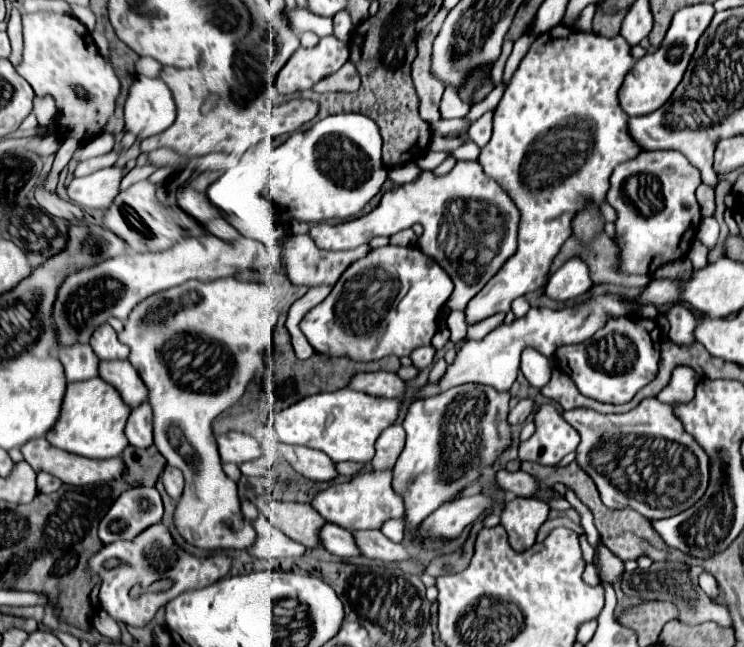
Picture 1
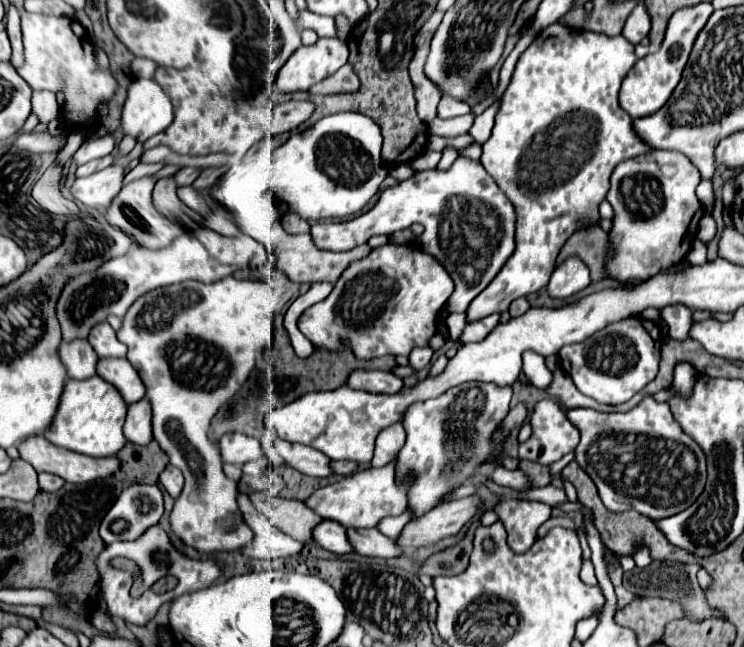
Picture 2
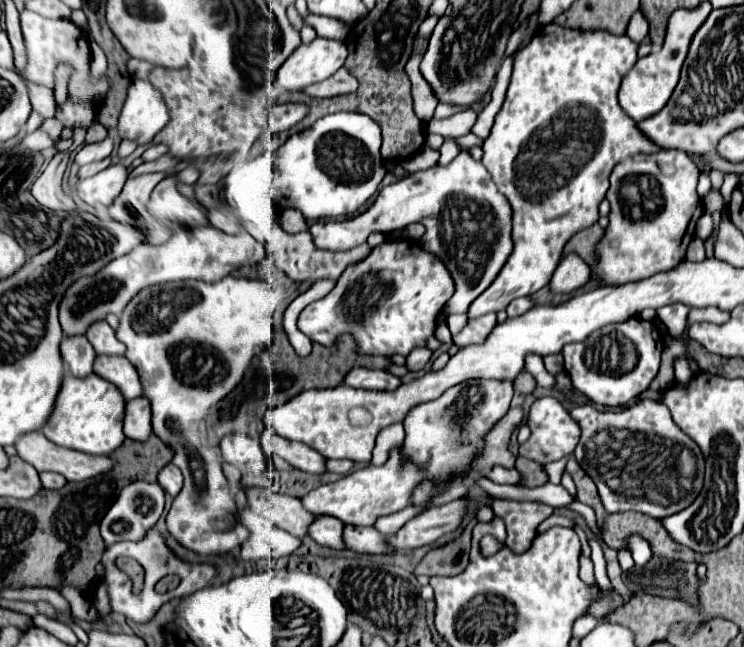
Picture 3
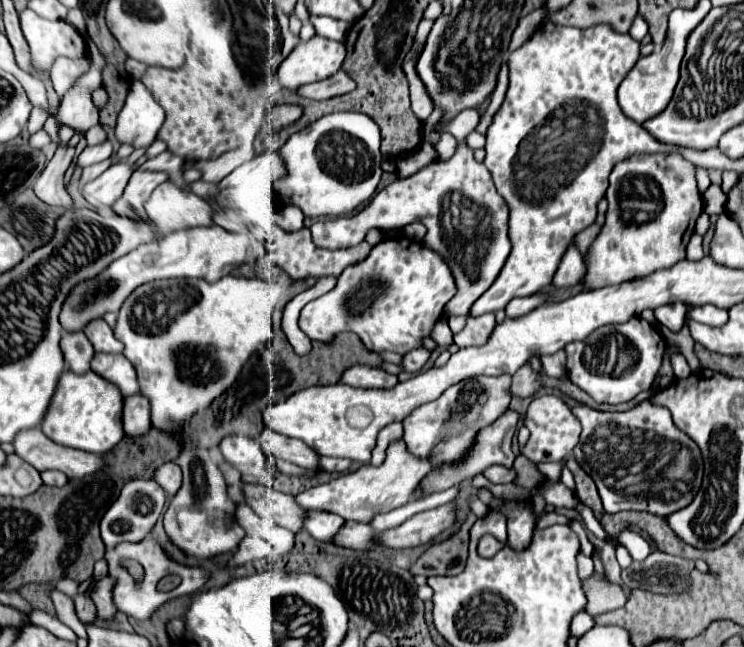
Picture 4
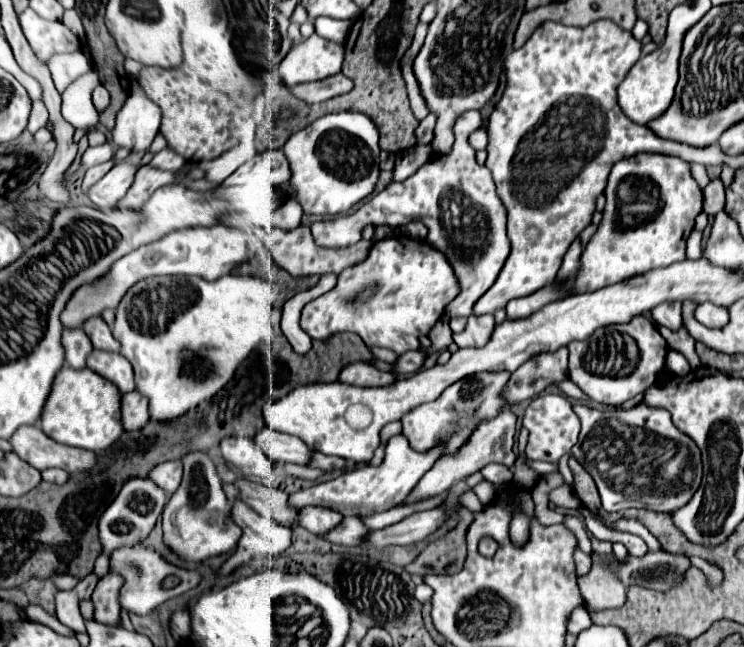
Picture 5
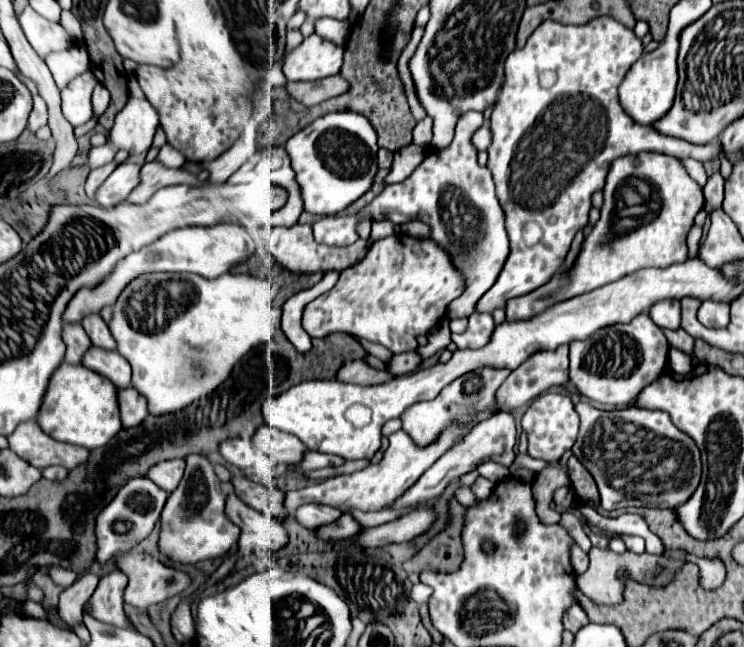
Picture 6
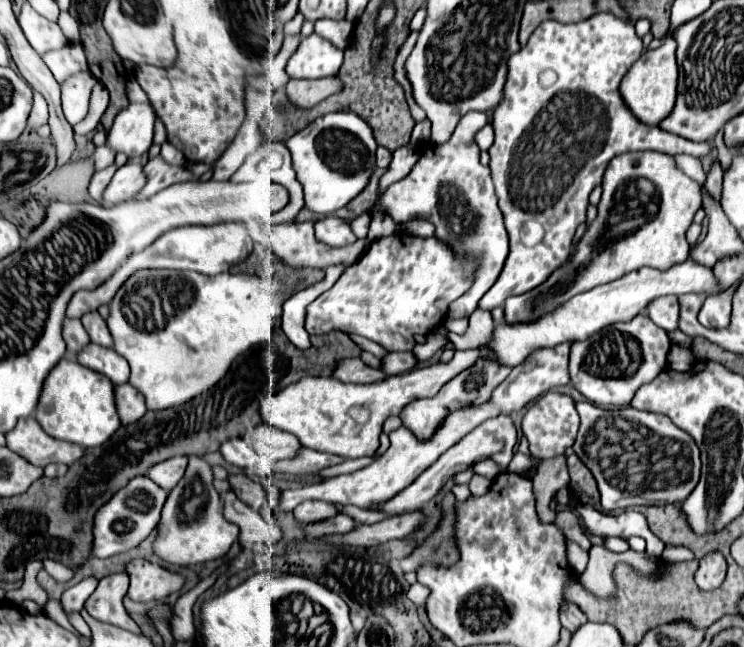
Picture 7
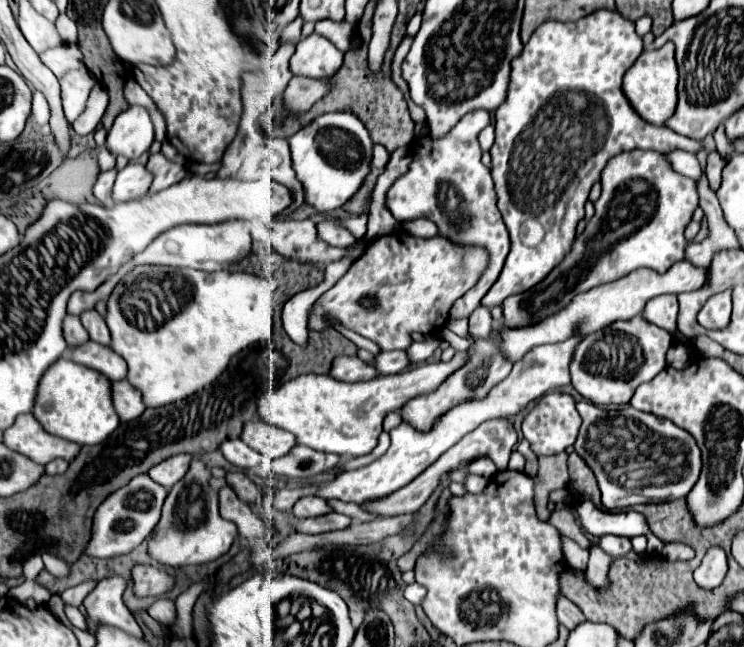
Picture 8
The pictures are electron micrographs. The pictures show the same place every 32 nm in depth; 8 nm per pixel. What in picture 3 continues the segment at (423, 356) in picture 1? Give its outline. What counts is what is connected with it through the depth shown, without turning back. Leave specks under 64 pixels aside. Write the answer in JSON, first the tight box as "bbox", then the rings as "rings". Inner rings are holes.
{"bbox":[406,348,432,372],"rings":[[[414,348],[414,350],[408,354],[408,358],[406,358],[408,370],[414,370],[414,372],[422,370],[422,368],[428,364],[430,356],[432,356],[432,350],[430,350],[430,348]]]}

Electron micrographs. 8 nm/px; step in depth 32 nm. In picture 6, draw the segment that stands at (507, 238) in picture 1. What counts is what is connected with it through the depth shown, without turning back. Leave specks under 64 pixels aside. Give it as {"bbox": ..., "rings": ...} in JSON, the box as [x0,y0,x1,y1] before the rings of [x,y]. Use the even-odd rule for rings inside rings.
{"bbox":[312,112,510,318],"rings":[[[482,112],[462,114],[455,127],[452,146],[448,146],[446,150],[428,150],[426,160],[404,182],[388,184],[370,204],[366,204],[354,216],[326,216],[314,222],[312,230],[316,242],[326,246],[350,246],[360,238],[356,226],[362,220],[390,220],[392,224],[406,224],[416,218],[425,220],[431,227],[430,238],[448,252],[452,264],[466,282],[464,292],[450,302],[448,318],[468,318],[474,312],[476,302],[496,282],[510,252],[504,228],[504,210],[496,198],[492,174],[486,166],[478,164],[478,152],[470,142],[470,136],[482,124]]]}

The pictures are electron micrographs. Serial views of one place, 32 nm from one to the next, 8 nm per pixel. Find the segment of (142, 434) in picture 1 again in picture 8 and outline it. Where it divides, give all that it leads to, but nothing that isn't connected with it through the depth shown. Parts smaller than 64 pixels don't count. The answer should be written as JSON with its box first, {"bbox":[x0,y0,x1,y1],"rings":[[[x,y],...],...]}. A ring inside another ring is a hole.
{"bbox":[112,380,146,422],"rings":[[[128,380],[112,382],[112,402],[114,402],[114,410],[122,422],[136,420],[146,410],[146,406],[142,402],[142,394],[134,386],[130,386]]]}

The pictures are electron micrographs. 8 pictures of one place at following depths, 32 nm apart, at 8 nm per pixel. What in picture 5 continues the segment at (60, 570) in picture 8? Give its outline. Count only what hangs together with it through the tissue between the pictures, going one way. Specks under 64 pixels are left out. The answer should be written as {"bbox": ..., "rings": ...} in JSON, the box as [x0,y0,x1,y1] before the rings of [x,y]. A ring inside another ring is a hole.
{"bbox":[52,574,78,590],"rings":[[[60,574],[60,576],[54,576],[52,578],[56,588],[58,590],[74,590],[74,586],[78,584],[78,580],[74,576],[68,576],[68,574]]]}

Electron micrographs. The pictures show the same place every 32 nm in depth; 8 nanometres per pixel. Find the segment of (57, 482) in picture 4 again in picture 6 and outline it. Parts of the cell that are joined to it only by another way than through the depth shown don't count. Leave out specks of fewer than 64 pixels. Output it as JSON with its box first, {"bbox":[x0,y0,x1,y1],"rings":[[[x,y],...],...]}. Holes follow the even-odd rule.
{"bbox":[42,466,68,482],"rings":[[[48,466],[46,470],[42,470],[42,476],[46,480],[56,480],[56,482],[62,482],[66,476],[68,476],[68,470],[62,468],[62,466]]]}

